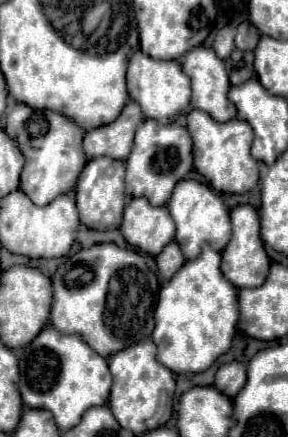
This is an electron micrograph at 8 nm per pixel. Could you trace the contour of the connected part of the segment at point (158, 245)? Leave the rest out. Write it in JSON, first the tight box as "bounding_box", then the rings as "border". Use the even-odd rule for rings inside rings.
{"bounding_box":[121,197,175,257],"border":[[[135,197],[125,207],[121,233],[129,245],[155,257],[173,241],[175,229],[167,207],[153,207],[145,197]]]}

